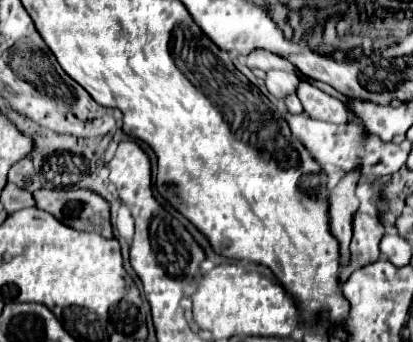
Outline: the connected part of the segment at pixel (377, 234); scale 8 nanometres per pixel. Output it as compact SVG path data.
M357 211L353 215L353 239L351 239L351 253L353 261L349 261L349 269L339 271L339 281L344 284L354 270L361 265L373 263L381 257L379 241L385 233L383 223L375 215L367 215Z

